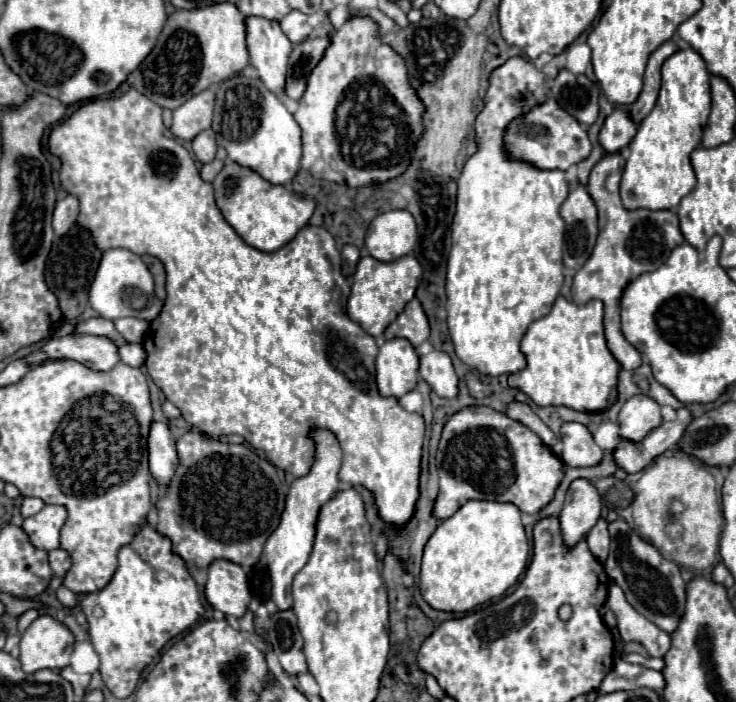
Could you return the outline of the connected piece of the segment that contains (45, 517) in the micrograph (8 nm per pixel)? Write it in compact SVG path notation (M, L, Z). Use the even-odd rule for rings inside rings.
M46 505L40 513L24 519L22 529L26 531L30 543L44 551L60 547L60 529L66 521L66 509L62 505Z

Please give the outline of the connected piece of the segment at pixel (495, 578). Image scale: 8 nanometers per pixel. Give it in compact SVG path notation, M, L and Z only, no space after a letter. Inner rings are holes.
M468 501L452 517L444 519L426 543L420 569L420 591L424 601L440 611L466 613L494 597L504 595L520 577L528 561L528 539L514 503Z

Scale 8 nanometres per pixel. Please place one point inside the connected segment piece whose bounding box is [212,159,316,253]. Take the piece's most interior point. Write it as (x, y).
(266, 216)

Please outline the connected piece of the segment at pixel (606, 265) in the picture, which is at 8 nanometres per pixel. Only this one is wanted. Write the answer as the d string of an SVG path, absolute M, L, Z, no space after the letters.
M616 109L614 113L610 113L600 129L598 141L608 154L594 166L588 181L588 193L592 195L598 207L600 233L588 263L584 263L584 267L574 275L574 283L572 283L574 303L586 303L590 299L600 299L604 303L604 329L606 329L608 349L624 369L638 369L642 365L642 355L638 353L636 347L632 347L626 341L620 329L622 291L638 275L646 271L656 271L660 265L664 265L672 249L684 243L684 235L678 227L676 213L668 209L666 211L650 211L650 209L628 211L622 207L618 187L620 187L625 160L618 151L622 151L632 141L636 131L638 125L632 123L632 117L628 115L626 109Z

